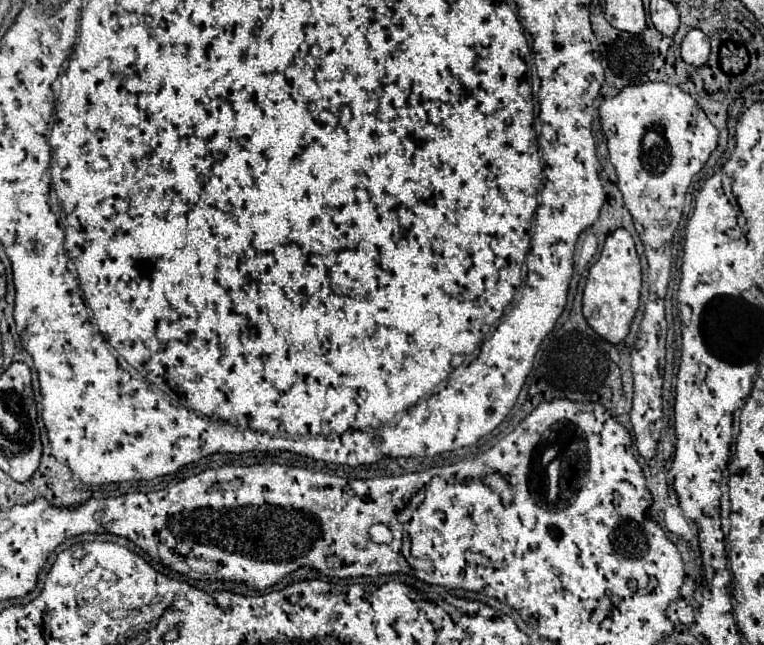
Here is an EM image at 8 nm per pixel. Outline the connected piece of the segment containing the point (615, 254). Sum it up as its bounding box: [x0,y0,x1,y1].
[584,230,640,344]

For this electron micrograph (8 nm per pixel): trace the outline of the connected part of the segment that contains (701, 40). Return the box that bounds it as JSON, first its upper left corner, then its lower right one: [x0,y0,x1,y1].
[682,28,710,66]

